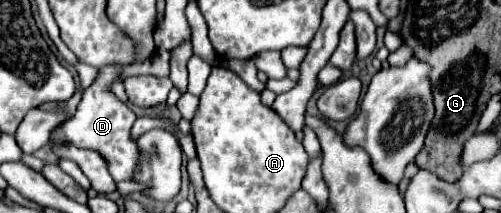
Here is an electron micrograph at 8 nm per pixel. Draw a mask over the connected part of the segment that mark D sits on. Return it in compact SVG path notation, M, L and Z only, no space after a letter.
M106 65L100 69L98 79L92 87L84 89L82 101L78 103L78 109L74 117L70 117L66 123L62 123L58 129L52 131L50 143L52 145L74 145L78 149L92 149L100 153L106 159L108 171L114 179L128 179L132 177L136 169L136 141L130 139L130 129L136 121L136 115L128 109L128 105L120 103L110 91L108 85L118 81L118 73L122 67L118 65Z

